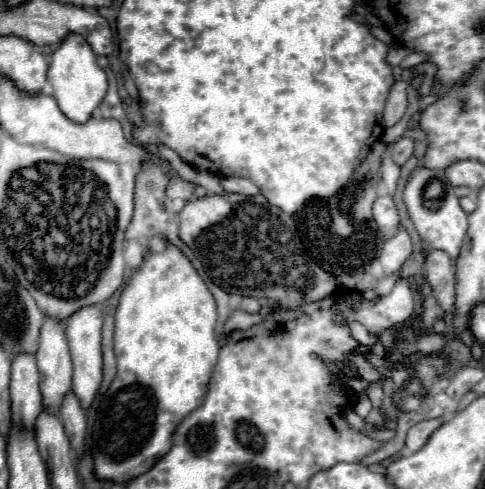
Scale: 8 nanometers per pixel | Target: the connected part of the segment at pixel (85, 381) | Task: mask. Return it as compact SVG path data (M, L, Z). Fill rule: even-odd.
M98 306L82 308L66 320L66 340L70 346L70 356L74 364L74 394L80 400L82 408L88 410L100 384L102 384L102 346L100 346L100 330L102 330L102 310Z

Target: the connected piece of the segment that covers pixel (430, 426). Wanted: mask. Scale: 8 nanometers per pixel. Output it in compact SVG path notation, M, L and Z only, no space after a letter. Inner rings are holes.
M436 418L436 420L424 420L424 422L418 422L416 426L412 426L410 430L408 430L408 434L406 434L406 448L410 450L410 452L418 452L426 442L428 442L428 438L432 436L432 432L440 426L440 418Z

